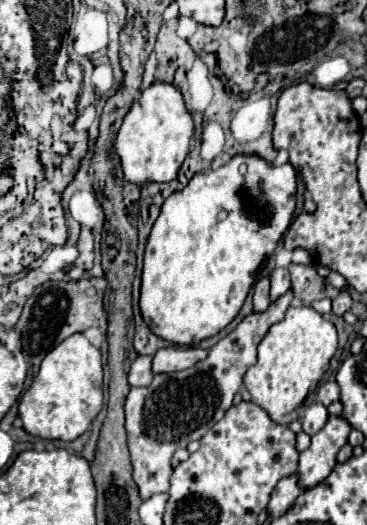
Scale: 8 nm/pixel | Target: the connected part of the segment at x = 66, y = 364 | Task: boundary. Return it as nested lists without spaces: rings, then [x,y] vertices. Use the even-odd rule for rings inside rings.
[[[82,333],[70,335],[52,349],[34,377],[32,387],[22,395],[18,411],[24,429],[42,439],[74,441],[102,409],[102,357]]]

